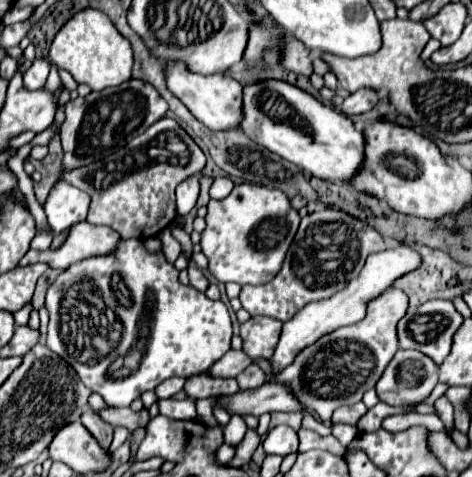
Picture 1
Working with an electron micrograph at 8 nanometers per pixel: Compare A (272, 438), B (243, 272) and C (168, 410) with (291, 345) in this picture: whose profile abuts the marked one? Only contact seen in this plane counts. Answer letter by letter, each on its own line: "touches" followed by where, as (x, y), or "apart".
A: apart
B: apart
C: apart

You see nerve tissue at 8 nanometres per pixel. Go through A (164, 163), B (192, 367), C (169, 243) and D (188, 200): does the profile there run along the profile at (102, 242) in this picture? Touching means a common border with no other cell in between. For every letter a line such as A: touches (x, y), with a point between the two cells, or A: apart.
A: touches (106, 225)
B: touches (94, 257)
C: apart
D: apart

